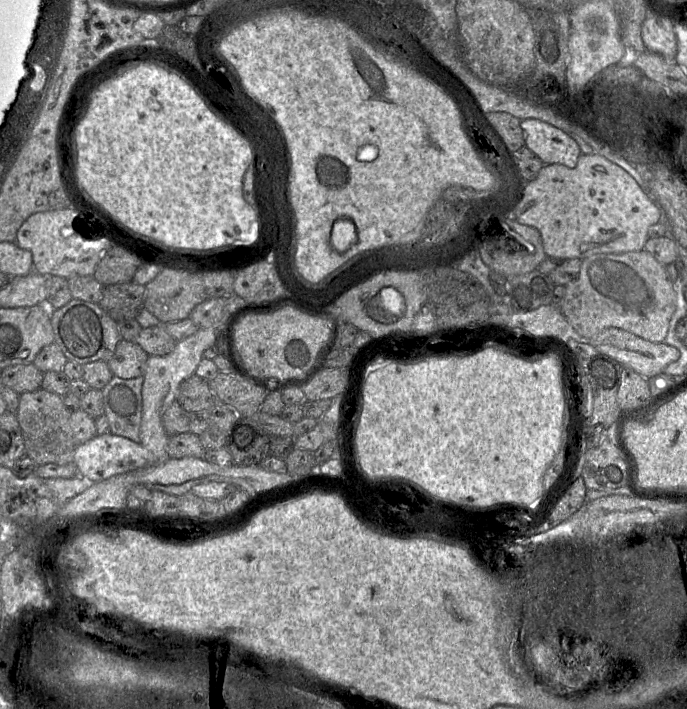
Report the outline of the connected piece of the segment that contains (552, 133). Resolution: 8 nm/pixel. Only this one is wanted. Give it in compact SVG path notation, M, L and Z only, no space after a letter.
M537 119L521 120L525 146L544 164L574 168L582 154L576 141L562 130Z

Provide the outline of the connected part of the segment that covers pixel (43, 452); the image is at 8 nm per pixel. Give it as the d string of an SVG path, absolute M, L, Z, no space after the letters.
M43 388L19 395L19 406L15 415L22 430L25 453L36 465L74 463L76 440L70 427L71 413L61 396Z

